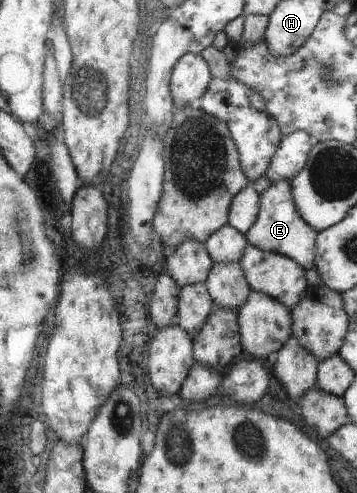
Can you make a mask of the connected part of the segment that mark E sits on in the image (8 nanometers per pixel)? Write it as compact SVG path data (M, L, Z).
M279 181L278 183L271 183L271 186L259 196L260 209L257 220L247 231L246 239L248 242L264 251L286 256L294 260L306 271L315 269L314 258L318 232L299 216L299 211L293 200L290 182Z

